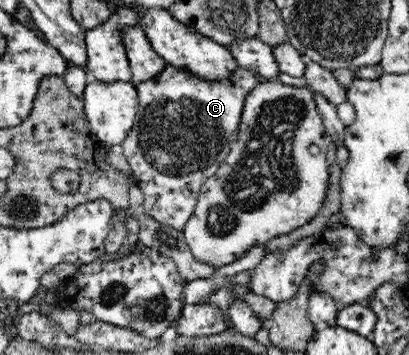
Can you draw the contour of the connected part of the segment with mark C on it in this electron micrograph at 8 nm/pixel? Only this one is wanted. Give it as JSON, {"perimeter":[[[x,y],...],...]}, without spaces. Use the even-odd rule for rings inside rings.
{"perimeter":[[[168,64],[168,67],[160,73],[160,77],[152,77],[152,81],[144,81],[136,86],[139,104],[135,123],[119,150],[128,160],[136,184],[143,191],[142,208],[146,215],[181,231],[194,213],[204,182],[208,177],[215,175],[218,167],[230,154],[246,96],[260,81],[251,70],[242,67],[234,69],[232,77],[226,77],[224,81],[206,81],[184,69],[177,69]]]}

